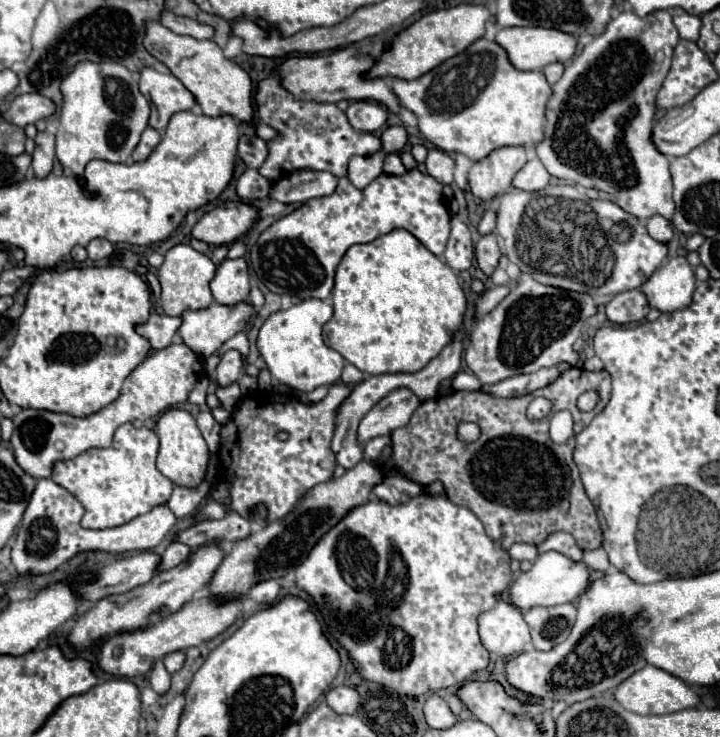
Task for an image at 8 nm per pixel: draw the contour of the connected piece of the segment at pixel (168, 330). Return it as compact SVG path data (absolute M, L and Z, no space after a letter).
M151 311L149 319L145 323L139 323L135 331L151 343L151 349L159 351L173 343L173 337L179 325L181 325L181 317L167 317L167 315L157 315L155 311Z

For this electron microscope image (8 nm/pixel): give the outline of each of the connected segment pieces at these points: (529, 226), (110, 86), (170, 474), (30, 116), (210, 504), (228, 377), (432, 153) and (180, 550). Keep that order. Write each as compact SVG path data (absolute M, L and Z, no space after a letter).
M549 185L541 191L505 193L497 207L497 233L503 239L503 249L523 273L529 273L543 285L561 287L589 295L613 295L629 289L639 289L649 275L667 259L667 243L649 237L645 225L623 211L619 205L601 199L589 199L573 185Z
M83 61L63 79L61 91L65 101L61 109L61 123L57 127L55 153L63 169L85 185L83 173L89 161L131 161L131 153L149 121L149 101L141 95L133 73L119 63Z
M169 409L157 421L157 437L161 441L157 469L179 487L195 489L199 483L203 483L209 465L209 449L201 431L197 429L195 419L183 409Z
M17 95L7 111L3 111L3 119L13 121L17 127L25 127L29 123L37 123L39 119L49 119L55 115L55 103L45 99L45 95Z
M207 501L207 505L201 509L199 519L221 519L225 515L225 507L219 505L217 501Z
M227 351L221 357L221 363L217 365L217 387L227 387L231 383L237 383L243 369L243 359L237 351Z
M429 149L427 153L427 159L425 159L425 167L427 167L427 173L431 177L435 177L439 183L443 185L449 185L453 181L453 167L455 167L455 161L451 159L449 153L441 151L441 149Z
M171 543L167 547L167 551L161 555L161 561L159 561L159 565L157 565L155 571L161 573L161 571L167 571L167 569L179 565L181 561L187 559L189 553L191 553L191 549L187 545L183 545L183 543Z

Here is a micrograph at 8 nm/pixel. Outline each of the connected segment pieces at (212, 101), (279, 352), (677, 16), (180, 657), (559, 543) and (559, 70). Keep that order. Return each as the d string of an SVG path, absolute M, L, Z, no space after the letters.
M149 21L143 45L153 57L165 63L173 75L195 95L199 107L207 117L231 115L241 123L253 121L255 111L251 103L251 77L237 63L225 59L215 41L199 41L189 35L177 35L171 29L163 27L159 21Z
M305 299L285 311L273 313L261 327L257 337L257 349L271 371L271 375L297 391L313 391L319 385L333 385L339 381L345 359L323 343L323 325L333 317L329 301Z
M669 9L673 23L681 35L681 39L689 39L689 41L697 41L699 39L699 29L701 29L701 19L695 15L689 15L685 9Z
M183 651L169 653L169 655L163 657L163 663L165 663L165 667L167 667L169 673L175 673L175 671L179 671L179 669L183 667L183 663L185 663L185 653L183 653Z
M553 533L541 545L537 545L537 549L539 549L539 553L557 551L557 553L563 553L565 557L569 557L573 561L583 559L583 551L579 549L579 545L575 543L575 539L569 533Z
M551 63L551 65L547 65L547 67L543 69L543 73L545 73L547 81L549 81L551 85L555 85L557 79L561 79L561 75L563 75L563 65L561 65L561 63Z

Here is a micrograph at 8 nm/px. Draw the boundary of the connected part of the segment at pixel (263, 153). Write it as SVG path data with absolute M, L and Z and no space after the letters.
M241 137L239 139L239 157L245 161L247 167L259 169L269 155L267 141L259 137Z

